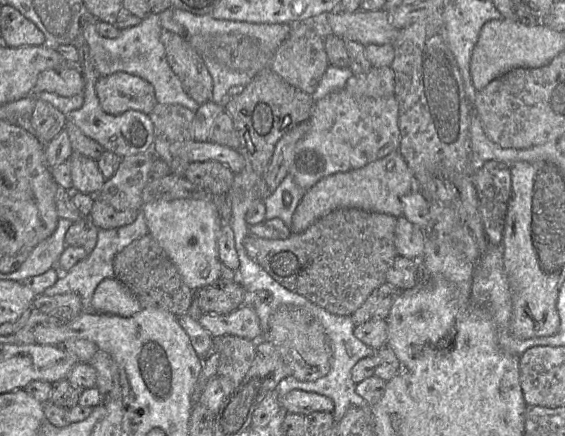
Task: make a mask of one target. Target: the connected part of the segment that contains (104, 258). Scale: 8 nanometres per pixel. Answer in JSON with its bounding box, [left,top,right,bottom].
[43,210,148,314]

